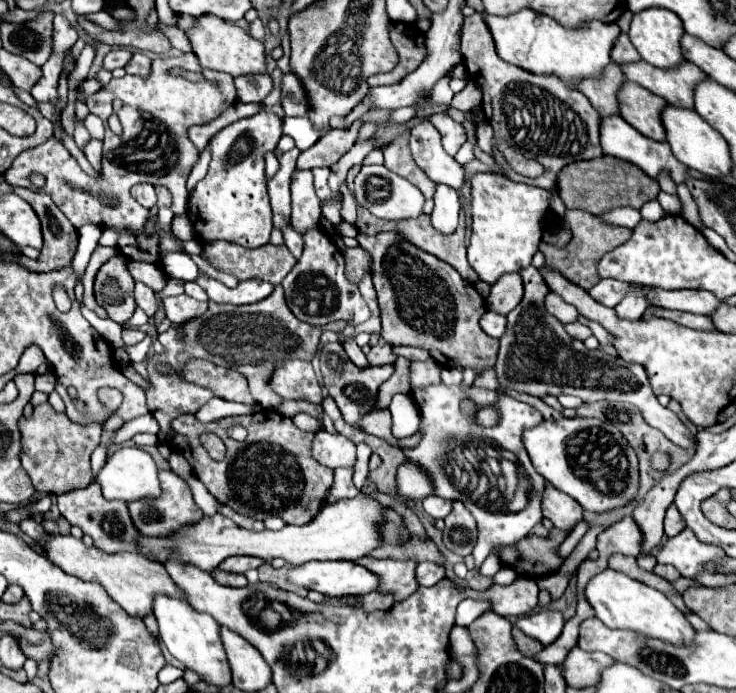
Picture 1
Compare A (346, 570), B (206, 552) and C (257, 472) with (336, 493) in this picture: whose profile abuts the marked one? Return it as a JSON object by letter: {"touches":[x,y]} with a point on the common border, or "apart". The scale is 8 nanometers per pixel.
{"A":"apart","B":{"touches":[345,498]},"C":{"touches":[330,486]}}

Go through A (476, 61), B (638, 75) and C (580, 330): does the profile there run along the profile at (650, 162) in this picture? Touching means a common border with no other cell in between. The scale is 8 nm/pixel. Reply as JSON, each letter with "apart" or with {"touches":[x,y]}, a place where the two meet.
{"A":{"touches":[599,137]},"B":"apart","C":"apart"}

